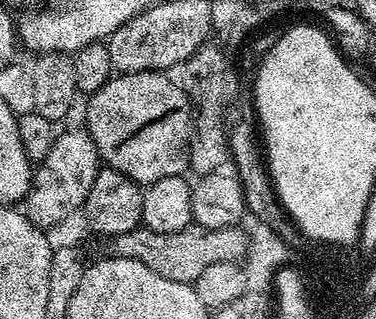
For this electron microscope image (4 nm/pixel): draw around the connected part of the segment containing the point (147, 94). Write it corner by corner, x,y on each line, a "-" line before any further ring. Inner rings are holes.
166,72
114,74
100,90
89,93
87,99
90,101
86,104
84,124
96,142
101,163
143,186
160,182
160,178
181,176
190,168
192,100
181,83
173,84
168,77

